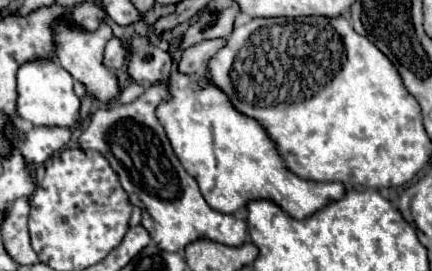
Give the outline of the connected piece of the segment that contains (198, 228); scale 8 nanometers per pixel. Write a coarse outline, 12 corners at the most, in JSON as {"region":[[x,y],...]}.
{"region":[[128,45],[142,97],[92,115],[82,149],[118,173],[164,251],[240,247],[246,221],[214,211],[172,151],[156,107],[174,63]]}

